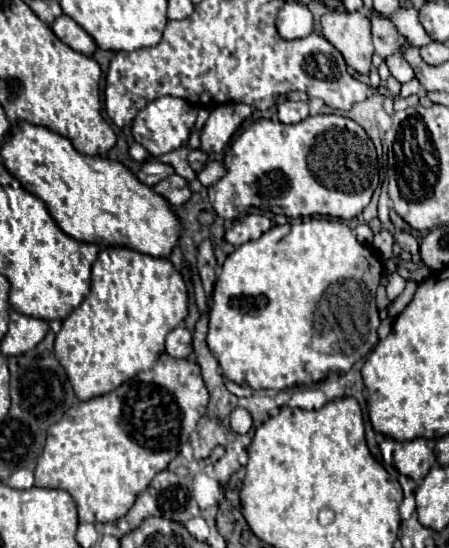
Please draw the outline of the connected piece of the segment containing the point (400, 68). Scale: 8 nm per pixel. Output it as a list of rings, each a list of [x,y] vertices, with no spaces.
[[[395,53],[395,55],[387,57],[387,59],[385,59],[385,63],[387,63],[387,67],[389,67],[391,75],[393,75],[399,83],[407,83],[407,81],[411,81],[411,79],[415,77],[415,73],[413,73],[411,65],[409,65],[409,63],[405,61],[405,57],[401,57],[399,53]]]

